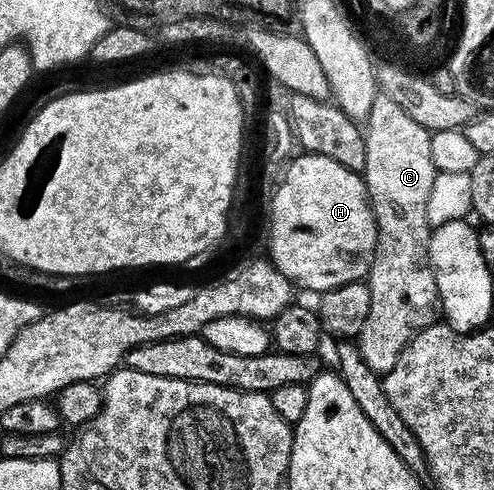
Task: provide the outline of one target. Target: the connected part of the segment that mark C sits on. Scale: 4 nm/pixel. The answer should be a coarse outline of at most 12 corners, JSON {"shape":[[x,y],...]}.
{"shape":[[377,96],[361,177],[379,229],[357,345],[380,376],[436,321],[432,133]]}

